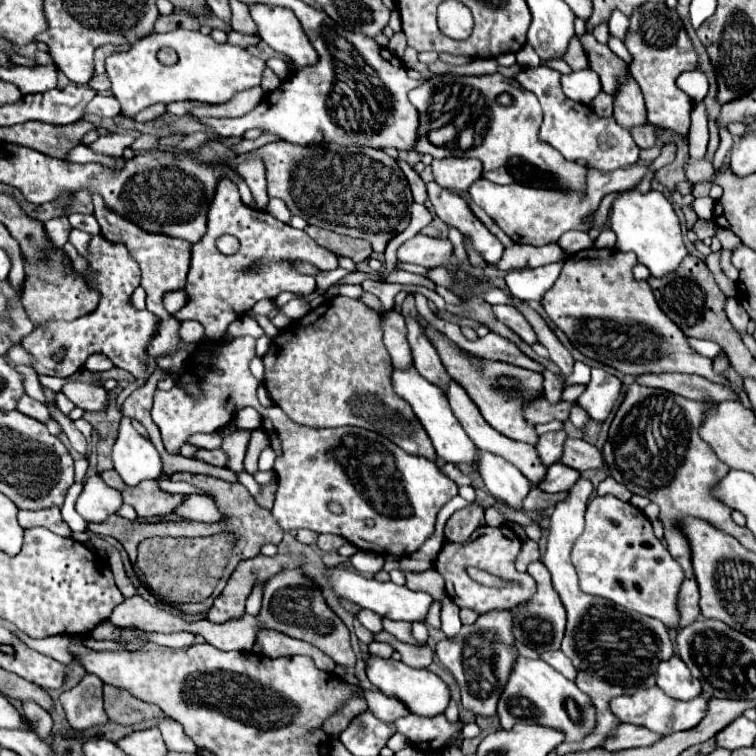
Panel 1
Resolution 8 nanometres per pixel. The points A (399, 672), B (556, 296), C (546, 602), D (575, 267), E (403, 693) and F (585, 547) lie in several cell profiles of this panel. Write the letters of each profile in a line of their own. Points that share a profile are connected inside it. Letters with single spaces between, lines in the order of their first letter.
A E
B D
C
F

